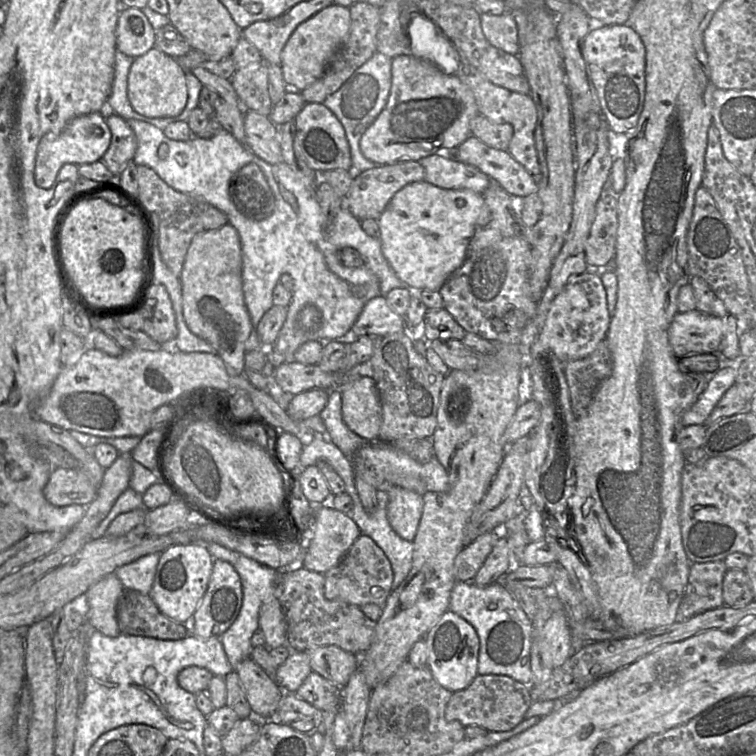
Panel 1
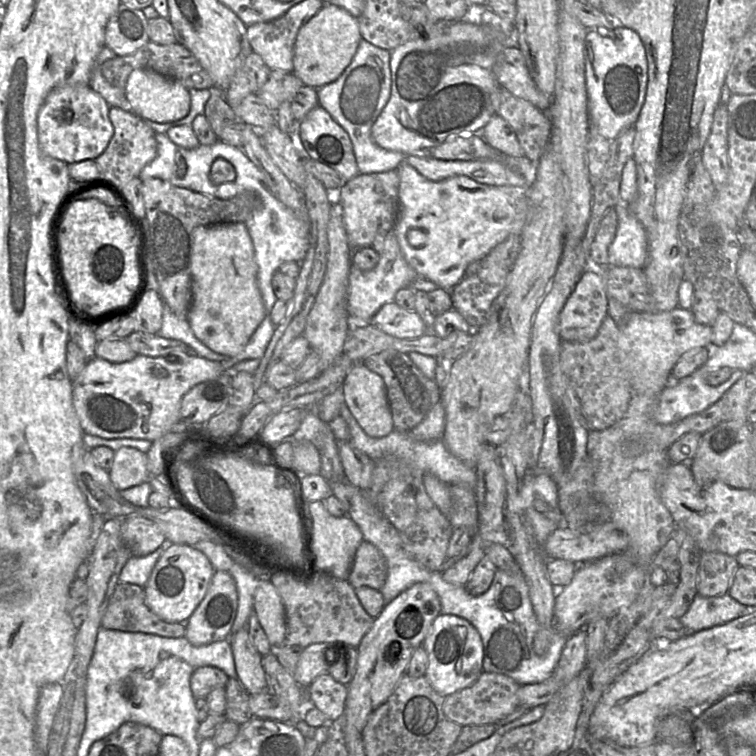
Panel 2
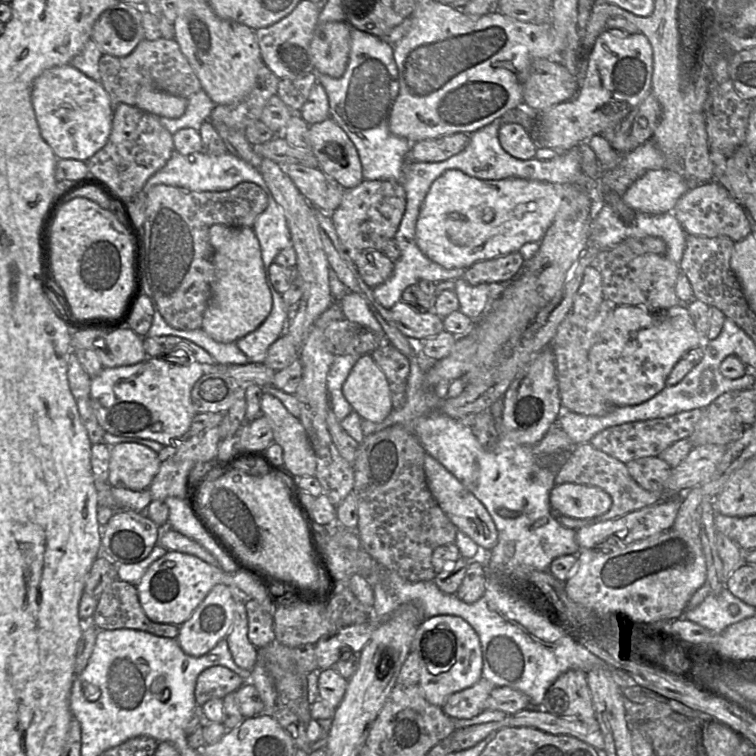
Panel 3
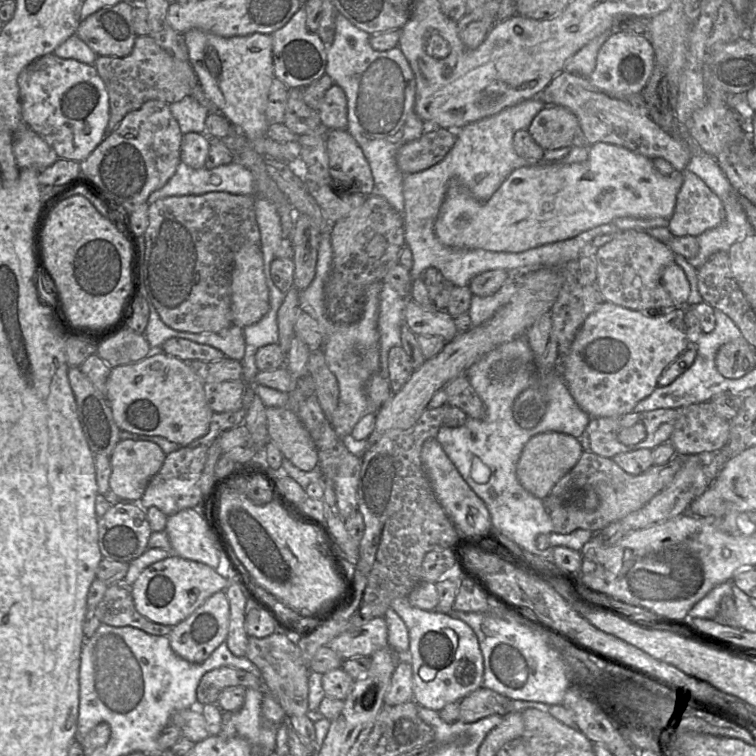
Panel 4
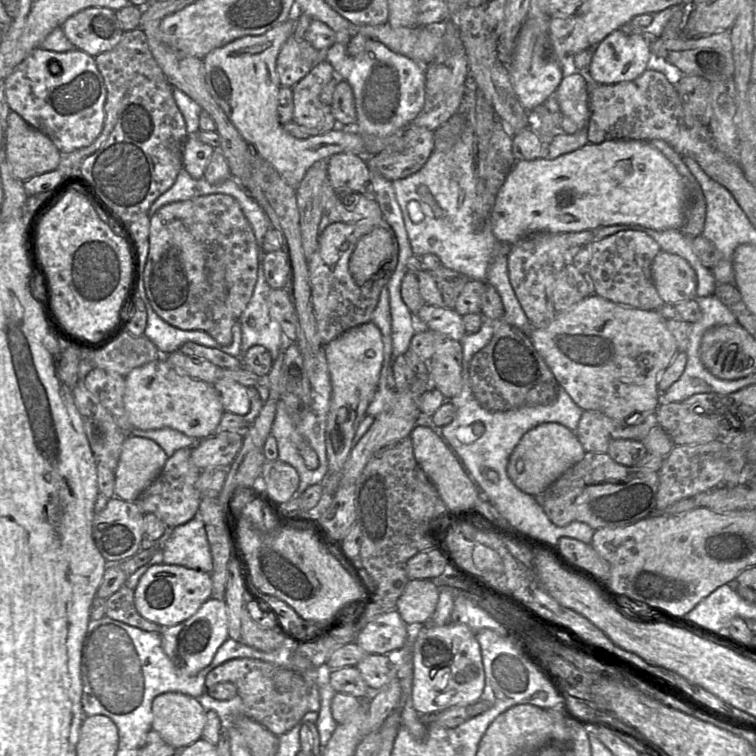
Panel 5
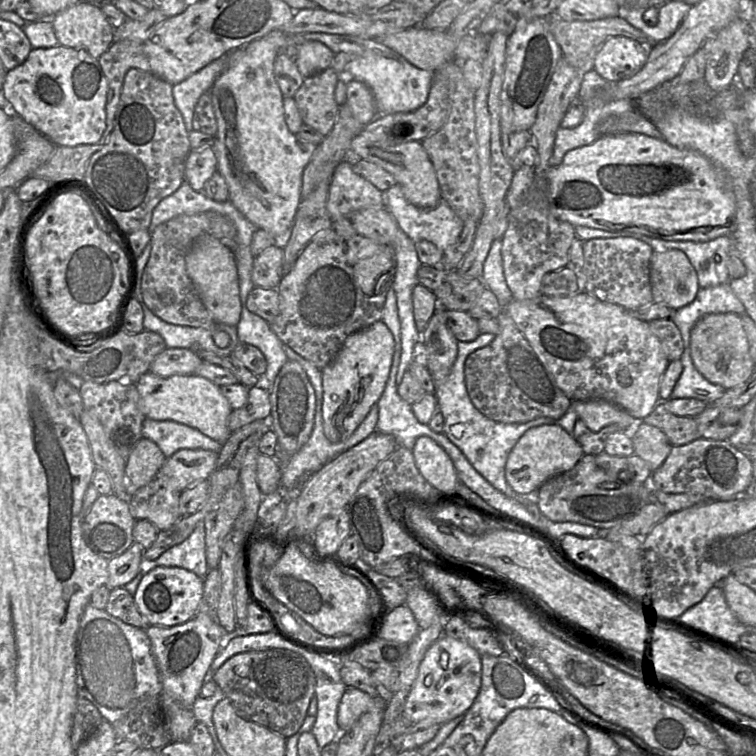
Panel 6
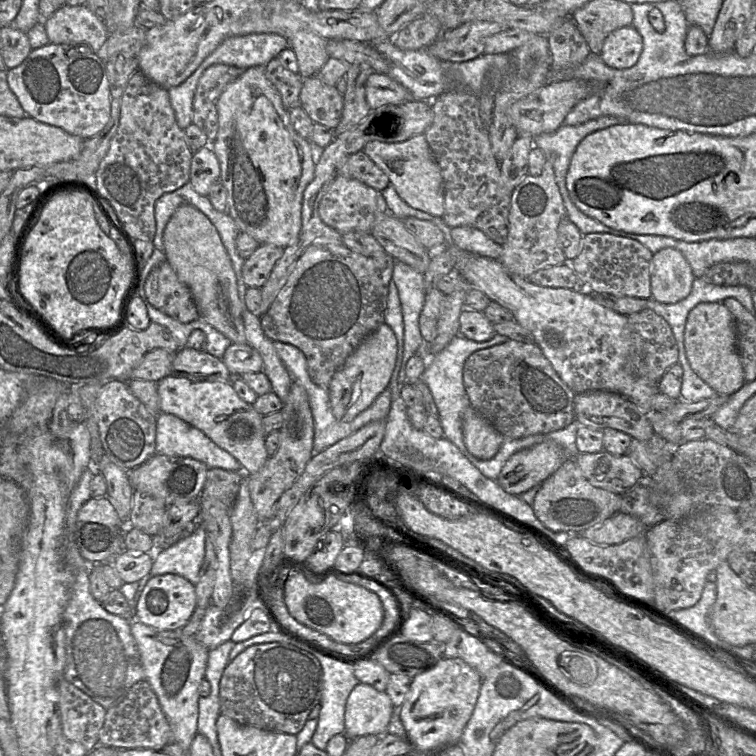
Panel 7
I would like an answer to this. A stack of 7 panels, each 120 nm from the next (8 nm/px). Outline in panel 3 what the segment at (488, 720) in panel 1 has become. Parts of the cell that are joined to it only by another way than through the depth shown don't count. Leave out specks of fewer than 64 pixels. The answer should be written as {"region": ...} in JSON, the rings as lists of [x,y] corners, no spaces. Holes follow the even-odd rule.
{"region":[[[481,678],[473,686],[453,693],[445,700],[443,712],[456,719],[471,719],[484,711],[484,704],[495,686]]]}

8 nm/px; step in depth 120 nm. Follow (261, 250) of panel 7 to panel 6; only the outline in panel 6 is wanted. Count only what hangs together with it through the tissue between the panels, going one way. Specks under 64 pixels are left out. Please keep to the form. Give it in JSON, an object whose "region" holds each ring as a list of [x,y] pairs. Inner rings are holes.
{"region":[[[279,244],[265,249],[253,260],[251,280],[255,287],[276,289],[285,274],[284,250]]]}

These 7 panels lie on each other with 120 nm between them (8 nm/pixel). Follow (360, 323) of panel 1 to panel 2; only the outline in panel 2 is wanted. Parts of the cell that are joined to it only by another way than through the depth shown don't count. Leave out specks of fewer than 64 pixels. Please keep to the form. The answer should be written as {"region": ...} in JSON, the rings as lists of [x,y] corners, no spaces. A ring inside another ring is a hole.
{"region":[[[392,302],[383,305],[369,321],[381,331],[402,339],[418,338],[429,332],[429,319]]]}

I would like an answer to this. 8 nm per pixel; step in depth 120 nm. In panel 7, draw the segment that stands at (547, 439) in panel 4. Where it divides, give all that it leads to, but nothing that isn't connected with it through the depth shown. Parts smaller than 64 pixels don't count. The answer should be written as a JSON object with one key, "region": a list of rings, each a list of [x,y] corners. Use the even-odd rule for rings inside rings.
{"region":[[[542,442],[542,443],[536,444],[534,446],[524,448],[524,449],[514,453],[506,461],[506,463],[502,467],[502,470],[500,471],[497,482],[506,492],[508,492],[512,495],[521,495],[522,493],[526,492],[527,490],[531,489],[532,487],[542,484],[542,482],[544,482],[549,476],[551,476],[556,470],[558,470],[561,467],[561,465],[564,463],[564,461],[567,460],[568,458],[575,458],[575,457],[568,457],[565,450],[561,446],[556,444],[555,442]]]}

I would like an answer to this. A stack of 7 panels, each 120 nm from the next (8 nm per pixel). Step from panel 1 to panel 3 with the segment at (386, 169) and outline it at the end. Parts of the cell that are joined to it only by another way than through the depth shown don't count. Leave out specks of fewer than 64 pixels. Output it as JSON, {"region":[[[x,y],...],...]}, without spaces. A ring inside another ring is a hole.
{"region":[[[364,179],[358,186],[346,189],[339,207],[331,214],[335,231],[344,251],[356,266],[356,262],[365,249],[383,252],[386,244],[394,240],[406,209],[406,193],[401,182],[393,180]]]}

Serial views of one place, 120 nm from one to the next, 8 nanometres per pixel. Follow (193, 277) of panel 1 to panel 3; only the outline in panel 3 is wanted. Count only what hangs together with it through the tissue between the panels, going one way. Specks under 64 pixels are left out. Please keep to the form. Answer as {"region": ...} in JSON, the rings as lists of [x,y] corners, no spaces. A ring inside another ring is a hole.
{"region":[[[212,225],[209,239],[214,252],[214,272],[201,329],[217,342],[237,342],[256,330],[272,310],[260,244],[251,227]]]}

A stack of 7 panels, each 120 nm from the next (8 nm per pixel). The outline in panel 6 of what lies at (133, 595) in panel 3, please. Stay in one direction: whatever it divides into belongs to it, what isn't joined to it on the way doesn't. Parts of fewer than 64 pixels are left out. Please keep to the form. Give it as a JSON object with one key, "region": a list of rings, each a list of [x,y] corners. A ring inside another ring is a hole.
{"region":[[[124,587],[111,590],[105,611],[123,622],[146,630],[150,623],[138,611],[134,596]]]}

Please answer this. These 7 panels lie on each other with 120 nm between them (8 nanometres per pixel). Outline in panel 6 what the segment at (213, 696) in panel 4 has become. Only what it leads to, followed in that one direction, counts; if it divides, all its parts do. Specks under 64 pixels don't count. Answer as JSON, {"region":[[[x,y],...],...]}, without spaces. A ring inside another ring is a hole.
{"region":[[[269,648],[237,653],[212,675],[229,698],[236,713],[288,738],[302,726],[315,695],[316,676],[308,660],[287,648]]]}

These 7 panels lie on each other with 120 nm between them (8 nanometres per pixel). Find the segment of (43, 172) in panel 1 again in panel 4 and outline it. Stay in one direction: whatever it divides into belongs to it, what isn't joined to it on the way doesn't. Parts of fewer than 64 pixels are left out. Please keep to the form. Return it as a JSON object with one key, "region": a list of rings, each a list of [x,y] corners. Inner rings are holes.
{"region":[[[50,53],[37,58],[29,65],[27,65],[18,77],[18,85],[24,123],[34,132],[40,135],[54,149],[59,158],[82,162],[103,141],[104,137],[106,136],[107,126],[109,122],[109,95],[102,78],[97,72],[95,65],[85,64],[75,59],[62,59],[56,56],[54,53]]]}

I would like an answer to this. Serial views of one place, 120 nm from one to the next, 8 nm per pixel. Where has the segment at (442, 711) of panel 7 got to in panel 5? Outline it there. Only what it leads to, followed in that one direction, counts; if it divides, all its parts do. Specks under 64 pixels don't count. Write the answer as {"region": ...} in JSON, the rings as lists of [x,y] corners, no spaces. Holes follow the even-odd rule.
{"region":[[[422,625],[413,641],[413,707],[420,715],[434,715],[480,699],[485,685],[482,654],[476,634],[466,625]]]}

